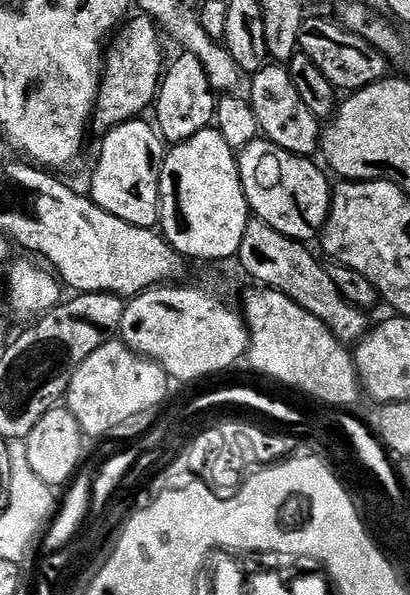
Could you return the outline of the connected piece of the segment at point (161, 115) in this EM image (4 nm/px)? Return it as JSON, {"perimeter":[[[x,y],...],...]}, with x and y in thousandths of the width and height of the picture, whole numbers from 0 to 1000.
{"perimeter":[[[444,86],[432,103],[415,106],[398,123],[393,146],[383,150],[378,170],[378,213],[415,244],[444,242],[456,232],[485,225],[485,218],[512,213],[522,207],[522,188],[532,163],[505,131],[505,118],[495,118],[495,104],[476,97],[476,91]]]}

